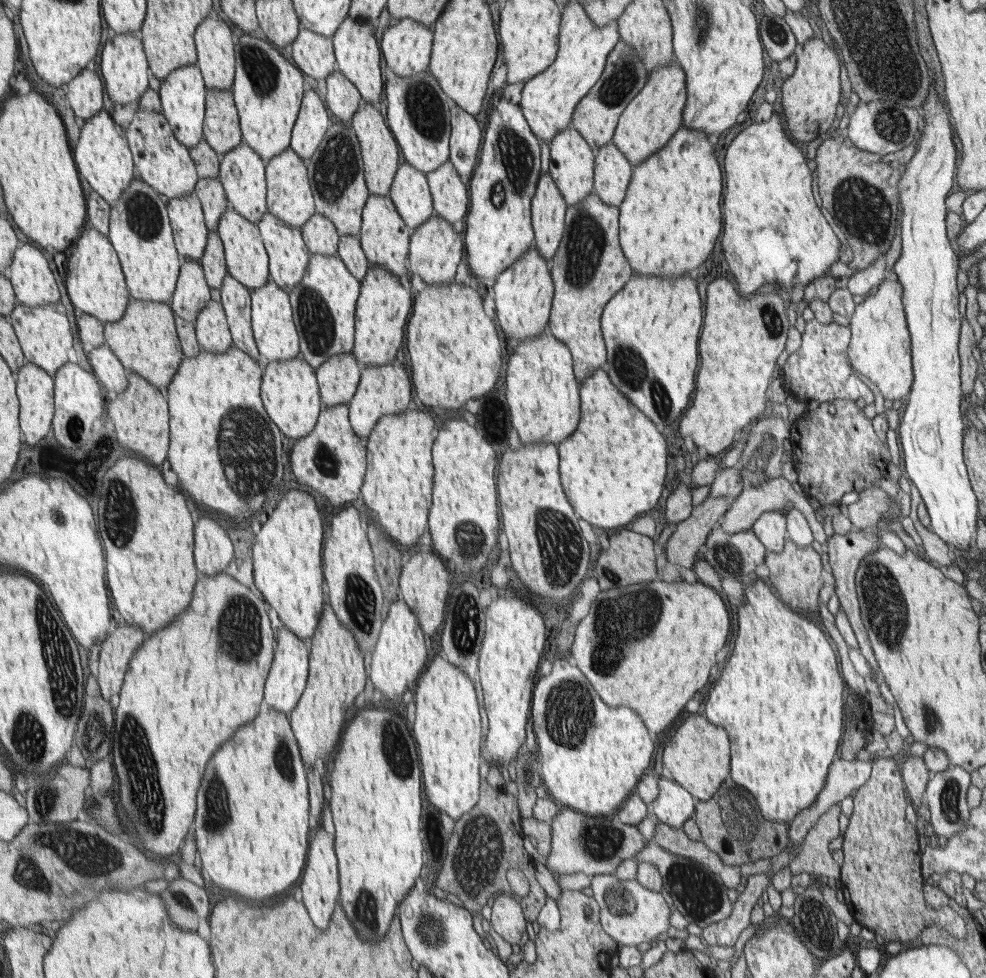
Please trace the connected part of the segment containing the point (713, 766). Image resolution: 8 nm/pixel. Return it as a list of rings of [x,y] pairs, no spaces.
[[[691,714],[680,724],[680,728],[664,746],[664,753],[662,754],[663,764],[671,772],[671,778],[696,795],[696,798],[700,798],[700,801],[710,801],[714,793],[720,788],[720,784],[731,774],[731,757],[731,739],[727,730],[710,722],[706,715],[699,714]]]

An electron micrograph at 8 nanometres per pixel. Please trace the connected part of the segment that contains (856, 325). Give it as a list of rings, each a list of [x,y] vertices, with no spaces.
[[[884,280],[873,290],[873,295],[855,305],[855,311],[849,318],[851,338],[848,360],[854,370],[874,382],[884,400],[906,399],[914,380],[912,345],[902,302],[903,292],[903,286],[897,280]]]

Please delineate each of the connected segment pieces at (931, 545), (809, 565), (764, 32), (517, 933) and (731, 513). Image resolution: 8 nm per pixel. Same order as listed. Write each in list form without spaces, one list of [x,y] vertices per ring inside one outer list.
[[[906,476],[906,478],[911,487],[911,508],[908,518],[912,519],[917,533],[922,539],[922,546],[925,548],[927,559],[936,565],[950,566],[956,563],[952,558],[952,549],[948,544],[944,542],[938,534],[934,534],[934,531],[929,531],[922,526],[917,516],[917,510],[919,504],[922,503],[922,497],[917,486],[914,486],[914,482],[912,482],[908,476]]]
[[[786,539],[782,552],[768,552],[765,562],[770,570],[770,583],[775,586],[777,595],[783,600],[782,602],[788,608],[800,611],[808,617],[810,612],[819,610],[818,595],[823,586],[820,555],[812,545],[796,546],[790,539]]]
[[[766,11],[760,20],[760,34],[770,58],[776,62],[788,58],[797,48],[795,34],[784,17]]]
[[[499,895],[491,909],[491,925],[494,930],[506,942],[518,945],[528,920],[522,913],[522,905],[512,896]]]
[[[781,475],[778,478],[766,480],[764,483],[754,487],[745,487],[743,491],[736,497],[730,508],[726,511],[723,518],[719,522],[719,526],[722,527],[727,533],[735,533],[743,530],[748,530],[758,520],[758,517],[768,511],[782,510],[787,504],[791,504],[792,508],[799,510],[804,514],[811,526],[813,536],[818,542],[824,544],[826,542],[826,536],[824,534],[823,525],[820,524],[819,516],[820,512],[812,508],[808,503],[805,495],[796,493],[796,490],[792,487],[792,483]]]

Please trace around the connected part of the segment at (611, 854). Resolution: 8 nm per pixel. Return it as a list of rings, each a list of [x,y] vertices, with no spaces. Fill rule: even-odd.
[[[572,808],[559,810],[552,819],[552,847],[546,863],[546,868],[557,877],[584,873],[589,878],[596,875],[613,875],[620,863],[632,859],[646,847],[646,838],[638,832],[634,825],[620,822],[616,816],[594,817],[578,813]]]

